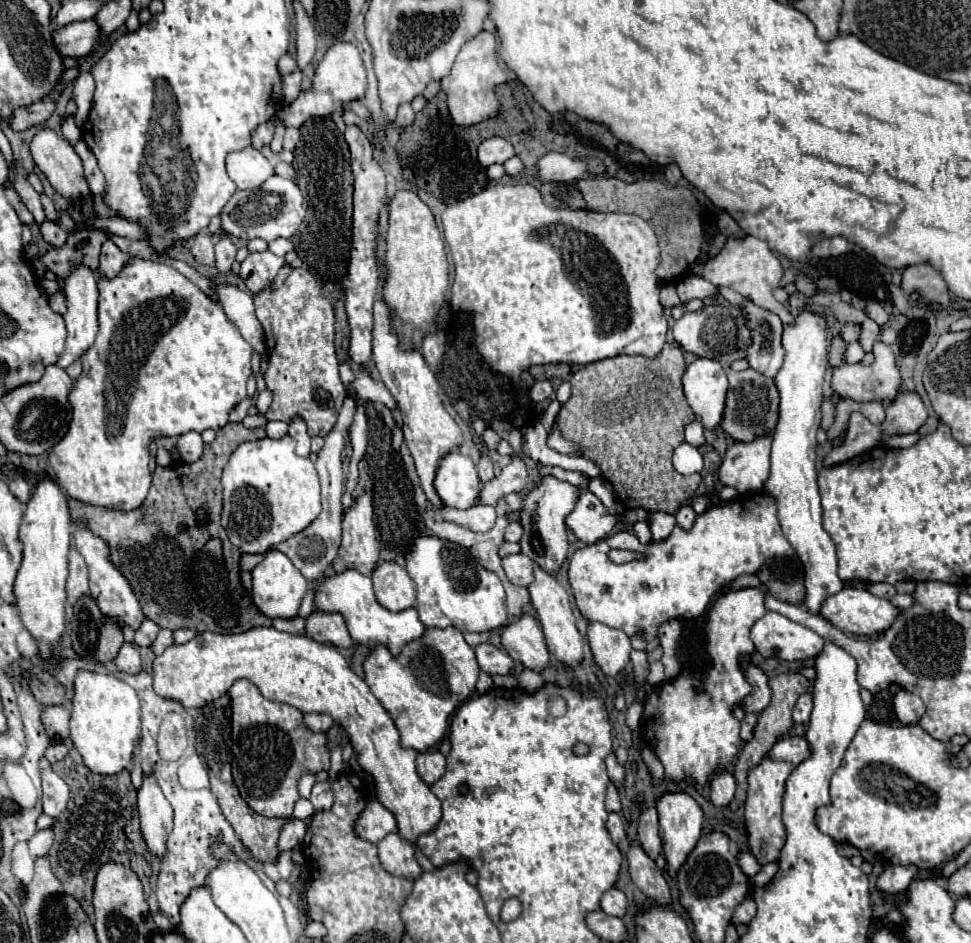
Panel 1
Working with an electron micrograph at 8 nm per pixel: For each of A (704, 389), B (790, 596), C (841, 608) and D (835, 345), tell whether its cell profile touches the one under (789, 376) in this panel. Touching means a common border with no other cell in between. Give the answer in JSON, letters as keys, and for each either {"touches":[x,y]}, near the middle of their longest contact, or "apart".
{"A":"apart","B":{"touches":[803,576]},"C":{"touches":[829,598]},"D":{"touches":[827,354]}}

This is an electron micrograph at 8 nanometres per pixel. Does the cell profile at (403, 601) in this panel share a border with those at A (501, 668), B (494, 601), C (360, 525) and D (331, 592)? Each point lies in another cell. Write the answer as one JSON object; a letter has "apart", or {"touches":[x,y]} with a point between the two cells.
{"A":"apart","B":{"touches":[413,581]},"C":{"touches":[375,566]},"D":{"touches":[381,604]}}

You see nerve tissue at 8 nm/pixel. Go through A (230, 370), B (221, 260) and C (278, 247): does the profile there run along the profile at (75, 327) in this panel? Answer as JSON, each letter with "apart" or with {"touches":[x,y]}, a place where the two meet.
{"A":{"touches":[97,318]},"B":"apart","C":"apart"}

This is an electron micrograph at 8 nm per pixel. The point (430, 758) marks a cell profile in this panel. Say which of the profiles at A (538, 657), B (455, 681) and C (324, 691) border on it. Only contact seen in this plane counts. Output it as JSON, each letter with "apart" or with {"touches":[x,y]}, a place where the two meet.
{"A":"apart","B":{"touches":[425,751]},"C":{"touches":[418,771]}}

